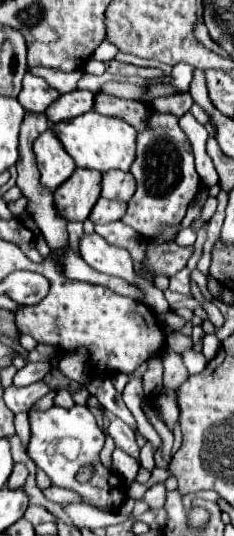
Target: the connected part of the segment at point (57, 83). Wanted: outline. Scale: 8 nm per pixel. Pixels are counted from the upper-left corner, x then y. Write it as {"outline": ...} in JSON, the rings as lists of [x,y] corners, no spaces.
{"outline":[[[37,66],[30,69],[30,72],[36,76],[44,78],[50,87],[56,89],[60,94],[65,94],[77,89],[78,80],[82,76],[80,70],[74,70],[74,72],[60,72],[54,68],[46,68]]]}

